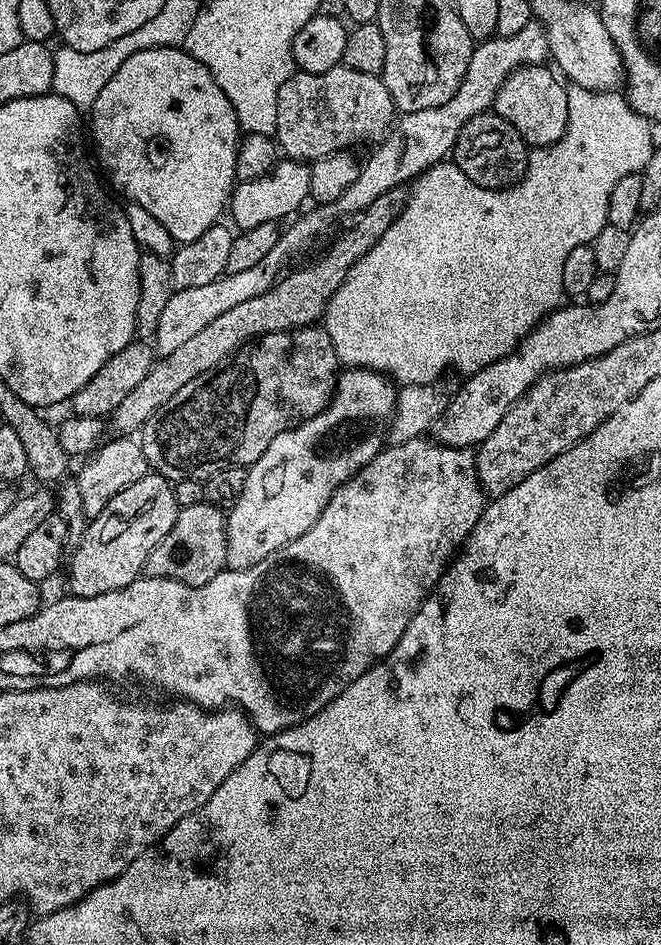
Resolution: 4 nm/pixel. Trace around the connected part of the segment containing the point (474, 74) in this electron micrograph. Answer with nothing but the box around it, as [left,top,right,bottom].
[154,22,548,355]

